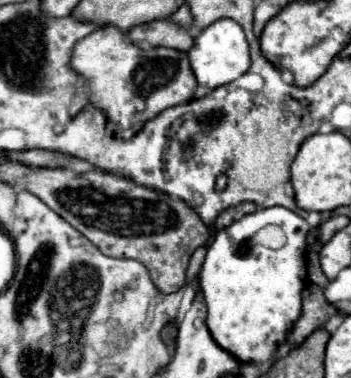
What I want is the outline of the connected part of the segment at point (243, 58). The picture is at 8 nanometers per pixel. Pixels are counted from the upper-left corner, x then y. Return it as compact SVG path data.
M230 18L218 20L208 28L204 28L202 34L194 40L194 48L188 52L188 56L198 84L210 88L232 84L250 68L250 46L244 36L244 30L236 20Z

